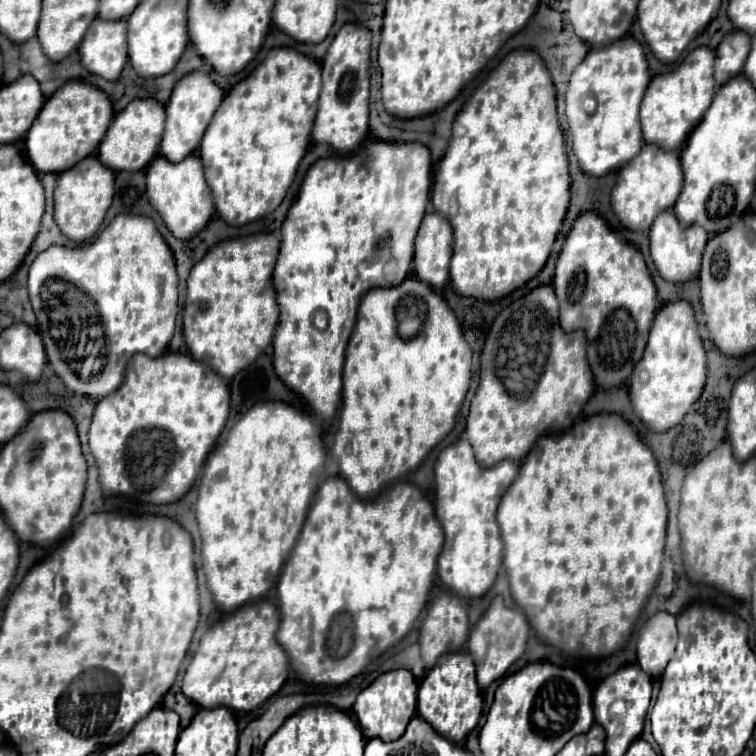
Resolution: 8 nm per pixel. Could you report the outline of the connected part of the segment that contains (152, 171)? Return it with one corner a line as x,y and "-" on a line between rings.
188,155
180,163
170,163
164,157
156,157
146,169
146,195
176,239
192,239
214,215
212,193
204,179
204,167
194,155

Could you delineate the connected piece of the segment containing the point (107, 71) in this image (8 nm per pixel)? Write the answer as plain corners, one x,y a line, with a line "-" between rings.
96,17
80,45
84,69
106,81
116,81
126,65
126,21
102,21

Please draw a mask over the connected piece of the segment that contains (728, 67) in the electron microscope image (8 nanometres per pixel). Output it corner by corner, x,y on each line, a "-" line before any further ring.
732,31
722,39
716,47
716,67
714,79
716,85
724,85
730,77
742,73
742,65
746,63
746,53
750,53
750,35
742,31

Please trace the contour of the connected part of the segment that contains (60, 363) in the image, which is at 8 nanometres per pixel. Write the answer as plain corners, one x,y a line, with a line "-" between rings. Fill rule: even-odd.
130,213
116,215
110,221
110,225
96,237
94,243
84,243
84,245
74,247
74,249
52,245
48,251
40,253
34,259
34,263
30,265
28,293
30,293
30,301
32,301
32,307
34,307
36,319
38,319
38,331
42,335
42,339
44,339
44,345
46,345
48,361
54,367
54,371
60,375
60,379
64,381
64,385
72,393
80,393
80,395
88,395
88,397
94,397
94,399
102,399
102,397
114,393
114,389
118,389
118,385
122,385
122,377
126,373
126,365
128,365
128,361
130,361
132,355
146,353
150,357
160,357
169,348
170,339
172,339
174,329
176,329
176,317
178,317
179,312
178,283
174,255
172,255
170,247
166,245
166,241
158,233
154,221
148,219
148,217
140,217
140,215
130,215

